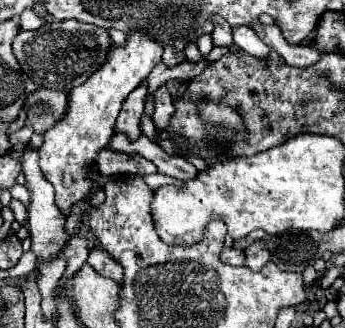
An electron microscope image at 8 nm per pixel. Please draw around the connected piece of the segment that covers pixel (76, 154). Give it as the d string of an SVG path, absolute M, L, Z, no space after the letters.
M134 30L126 36L126 46L112 44L104 66L100 66L100 70L96 70L96 74L92 74L84 84L68 92L66 114L62 120L54 122L54 126L46 132L44 144L38 148L40 168L44 168L46 178L56 190L56 204L60 204L60 210L66 214L76 202L90 194L94 186L90 162L96 158L98 150L110 142L122 102L162 60L162 50L164 46L144 30Z

